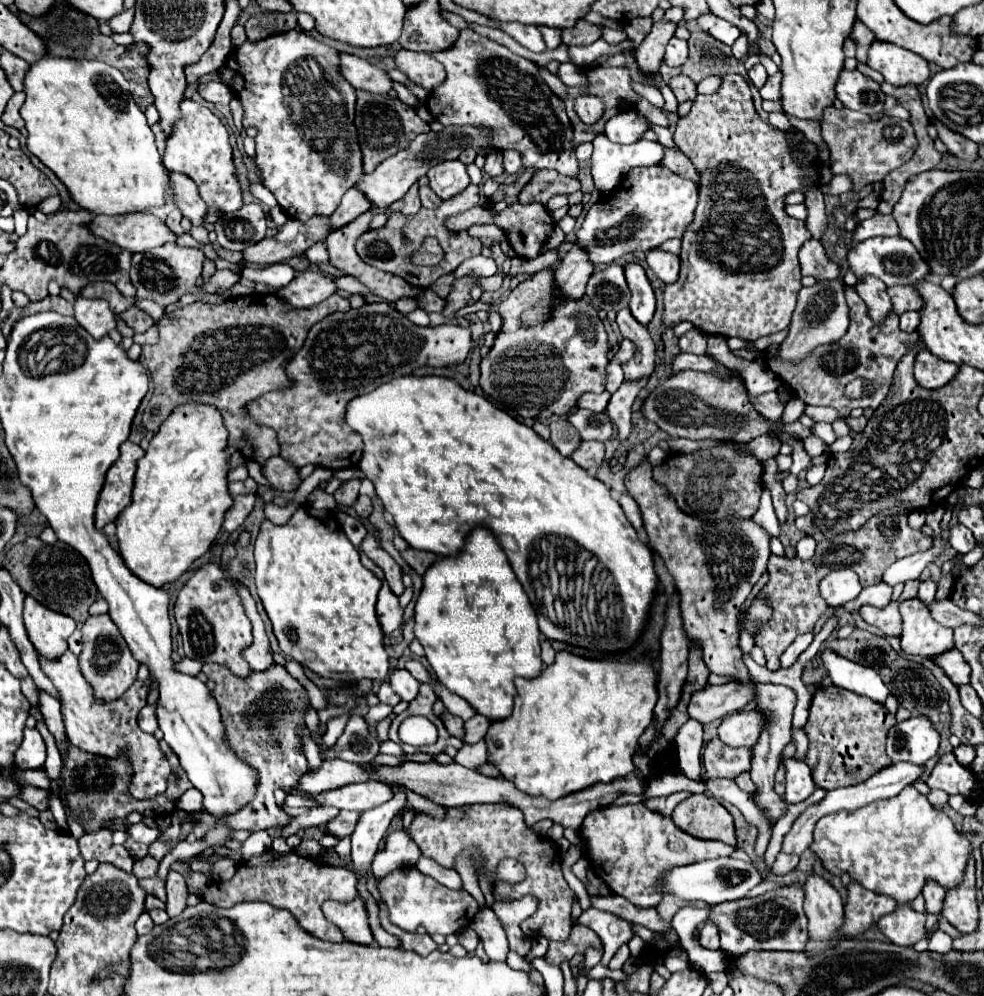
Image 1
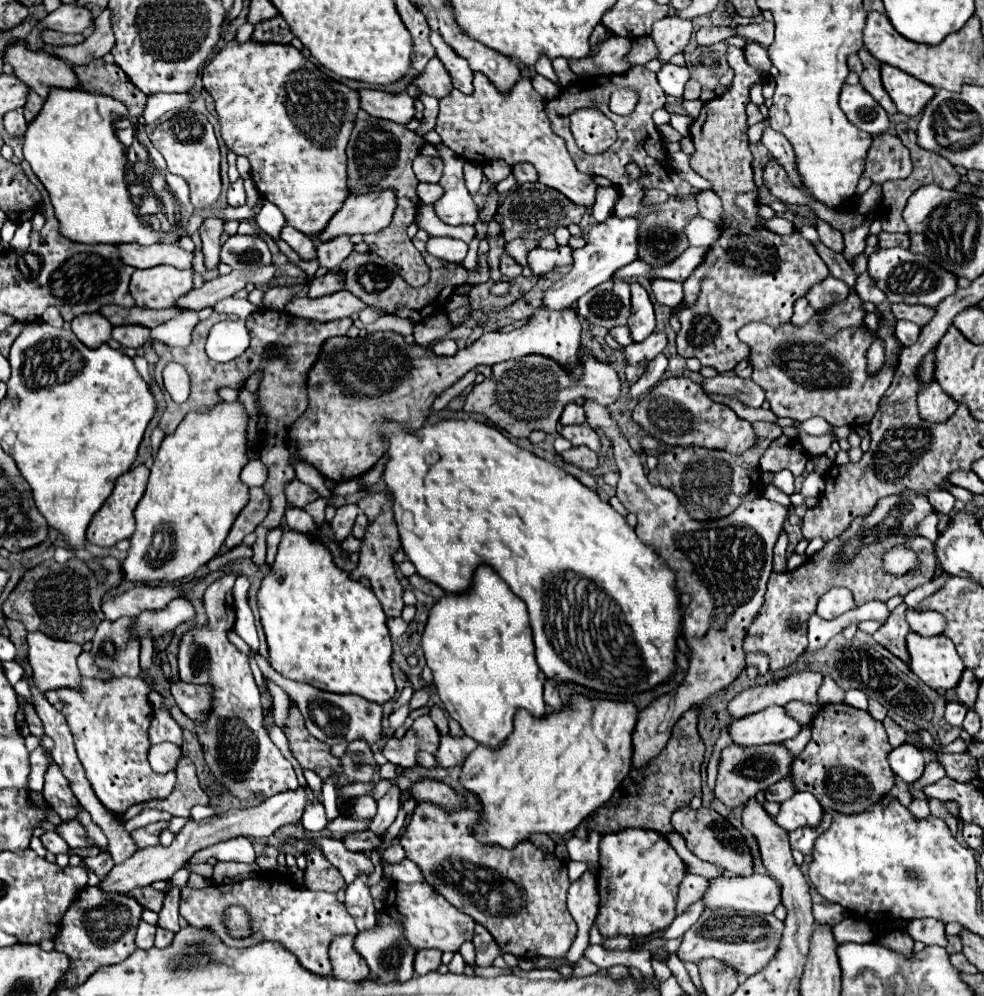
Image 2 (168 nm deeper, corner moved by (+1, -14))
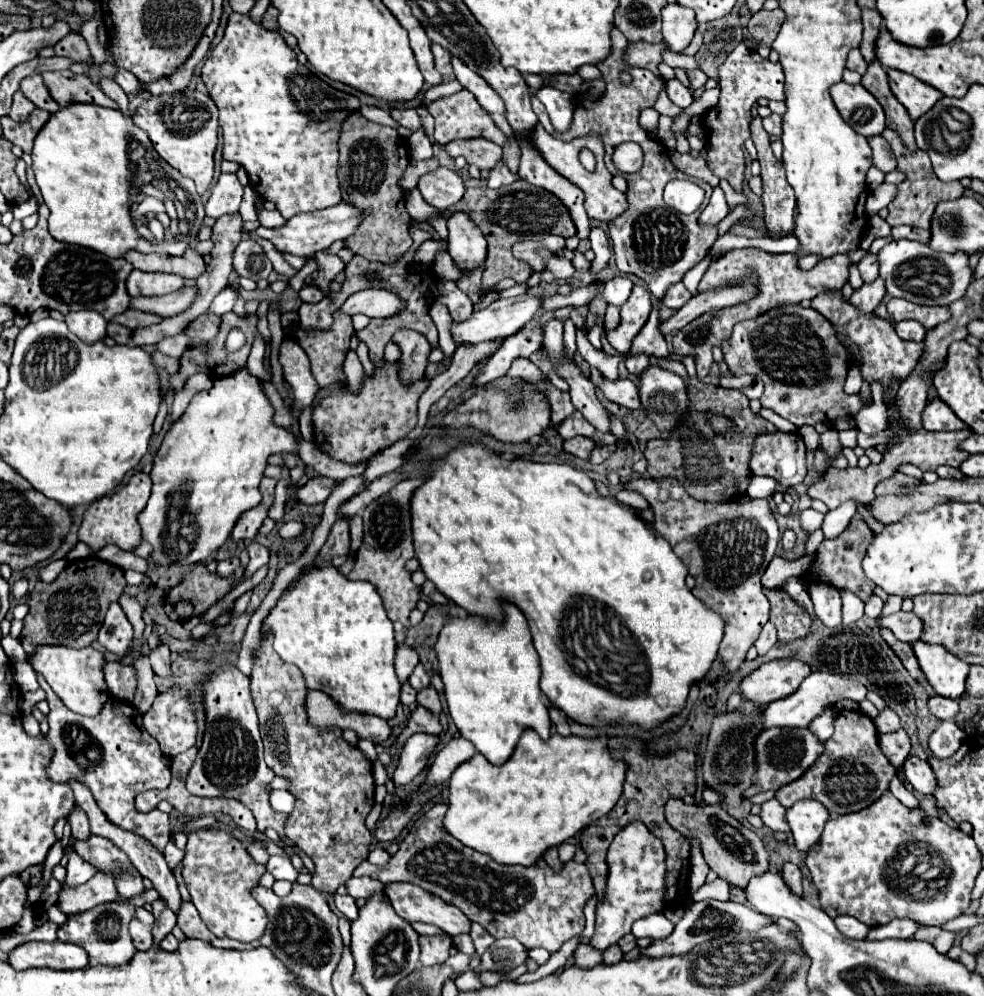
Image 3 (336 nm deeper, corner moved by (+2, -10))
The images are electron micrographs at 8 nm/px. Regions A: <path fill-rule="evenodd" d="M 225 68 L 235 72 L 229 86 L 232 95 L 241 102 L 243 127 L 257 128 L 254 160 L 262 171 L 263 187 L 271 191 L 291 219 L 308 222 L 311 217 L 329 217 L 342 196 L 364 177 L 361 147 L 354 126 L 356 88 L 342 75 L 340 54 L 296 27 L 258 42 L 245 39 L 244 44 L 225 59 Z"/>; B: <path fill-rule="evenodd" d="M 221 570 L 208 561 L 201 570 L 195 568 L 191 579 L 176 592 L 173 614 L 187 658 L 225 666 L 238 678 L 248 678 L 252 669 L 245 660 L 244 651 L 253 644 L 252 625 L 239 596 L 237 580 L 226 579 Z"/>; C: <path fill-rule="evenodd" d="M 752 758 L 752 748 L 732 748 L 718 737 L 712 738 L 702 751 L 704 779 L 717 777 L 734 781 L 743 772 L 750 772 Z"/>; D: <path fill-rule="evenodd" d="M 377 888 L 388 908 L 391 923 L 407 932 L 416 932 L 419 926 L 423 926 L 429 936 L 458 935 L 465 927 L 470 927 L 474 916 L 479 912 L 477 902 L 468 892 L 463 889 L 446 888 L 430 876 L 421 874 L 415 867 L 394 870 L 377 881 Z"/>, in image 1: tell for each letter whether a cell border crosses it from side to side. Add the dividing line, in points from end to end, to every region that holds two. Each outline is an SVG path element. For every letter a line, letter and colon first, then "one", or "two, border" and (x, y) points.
A: one
B: one
C: one
D: one

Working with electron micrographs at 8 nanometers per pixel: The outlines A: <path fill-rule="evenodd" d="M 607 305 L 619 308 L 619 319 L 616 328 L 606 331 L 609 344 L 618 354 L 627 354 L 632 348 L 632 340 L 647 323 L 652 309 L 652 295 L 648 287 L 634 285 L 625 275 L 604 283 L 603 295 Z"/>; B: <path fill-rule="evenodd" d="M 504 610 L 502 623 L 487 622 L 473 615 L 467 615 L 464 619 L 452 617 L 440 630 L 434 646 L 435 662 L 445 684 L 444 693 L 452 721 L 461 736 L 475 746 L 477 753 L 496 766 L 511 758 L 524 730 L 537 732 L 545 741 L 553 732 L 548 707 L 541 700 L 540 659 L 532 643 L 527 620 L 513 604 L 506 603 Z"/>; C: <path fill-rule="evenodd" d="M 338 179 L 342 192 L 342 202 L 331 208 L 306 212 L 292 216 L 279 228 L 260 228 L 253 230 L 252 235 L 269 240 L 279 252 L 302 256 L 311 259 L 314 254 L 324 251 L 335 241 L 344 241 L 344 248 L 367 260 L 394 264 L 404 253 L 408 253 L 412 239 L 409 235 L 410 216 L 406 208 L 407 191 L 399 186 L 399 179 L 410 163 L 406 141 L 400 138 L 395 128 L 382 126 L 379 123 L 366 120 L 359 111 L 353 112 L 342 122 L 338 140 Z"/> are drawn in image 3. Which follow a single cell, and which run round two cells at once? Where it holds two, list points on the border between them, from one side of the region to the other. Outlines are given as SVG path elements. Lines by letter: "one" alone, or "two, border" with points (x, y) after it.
A: two, border (634, 285), (625, 302), (619, 308)
B: one
C: two, border (342, 201), (354, 205), (362, 216), (356, 228), (344, 241)

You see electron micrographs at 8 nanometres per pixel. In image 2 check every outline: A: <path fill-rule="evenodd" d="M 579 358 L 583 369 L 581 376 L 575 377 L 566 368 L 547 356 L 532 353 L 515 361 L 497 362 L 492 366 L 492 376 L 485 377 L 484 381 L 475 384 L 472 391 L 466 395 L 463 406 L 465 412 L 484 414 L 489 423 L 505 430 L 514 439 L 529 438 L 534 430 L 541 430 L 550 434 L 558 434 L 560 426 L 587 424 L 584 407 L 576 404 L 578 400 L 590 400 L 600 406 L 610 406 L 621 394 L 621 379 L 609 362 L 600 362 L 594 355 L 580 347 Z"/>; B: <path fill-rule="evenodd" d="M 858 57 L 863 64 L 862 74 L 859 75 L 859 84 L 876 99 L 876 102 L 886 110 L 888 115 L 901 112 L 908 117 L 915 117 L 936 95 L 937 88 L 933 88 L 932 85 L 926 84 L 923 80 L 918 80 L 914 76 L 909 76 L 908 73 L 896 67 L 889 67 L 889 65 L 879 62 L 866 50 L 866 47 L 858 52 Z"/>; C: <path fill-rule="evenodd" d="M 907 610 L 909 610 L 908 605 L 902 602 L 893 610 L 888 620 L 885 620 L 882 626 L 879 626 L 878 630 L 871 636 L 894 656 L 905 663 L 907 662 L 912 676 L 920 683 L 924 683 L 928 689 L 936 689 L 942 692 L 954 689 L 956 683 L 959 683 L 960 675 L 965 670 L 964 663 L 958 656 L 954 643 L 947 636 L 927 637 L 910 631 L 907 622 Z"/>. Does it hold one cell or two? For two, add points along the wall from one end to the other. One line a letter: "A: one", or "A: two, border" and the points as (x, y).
A: two, border (575, 403), (569, 403), (562, 410), (558, 420), (560, 425)
B: two, border (881, 63), (880, 80), (882, 87), (897, 111)
C: two, border (911, 631), (905, 638), (908, 662)

